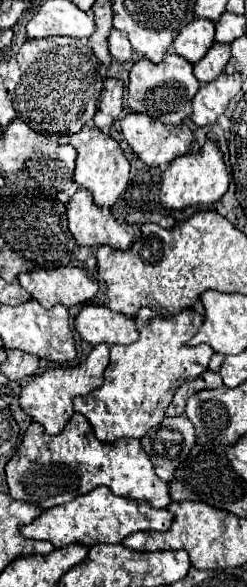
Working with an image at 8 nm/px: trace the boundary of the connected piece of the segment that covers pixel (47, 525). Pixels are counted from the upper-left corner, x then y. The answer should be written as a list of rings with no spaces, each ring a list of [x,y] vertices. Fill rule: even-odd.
[[[94,488],[92,492],[82,494],[72,502],[46,510],[32,524],[22,526],[22,534],[32,540],[48,540],[54,544],[54,548],[64,548],[72,542],[94,546],[98,542],[118,544],[128,534],[138,530],[166,532],[170,530],[172,522],[174,522],[174,514],[170,514],[168,508],[154,508],[148,502],[134,502],[132,498],[116,496],[110,492],[110,488]]]

